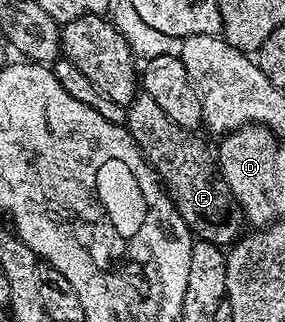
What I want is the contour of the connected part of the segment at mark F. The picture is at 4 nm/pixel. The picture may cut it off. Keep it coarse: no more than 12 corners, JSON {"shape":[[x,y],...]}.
{"shape":[[148,93],[128,133],[188,230],[231,246],[244,213],[213,154]]}

